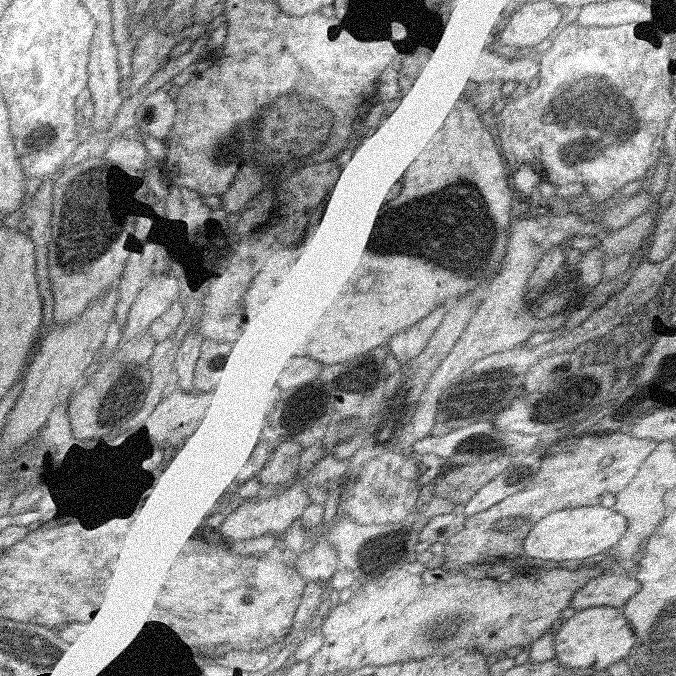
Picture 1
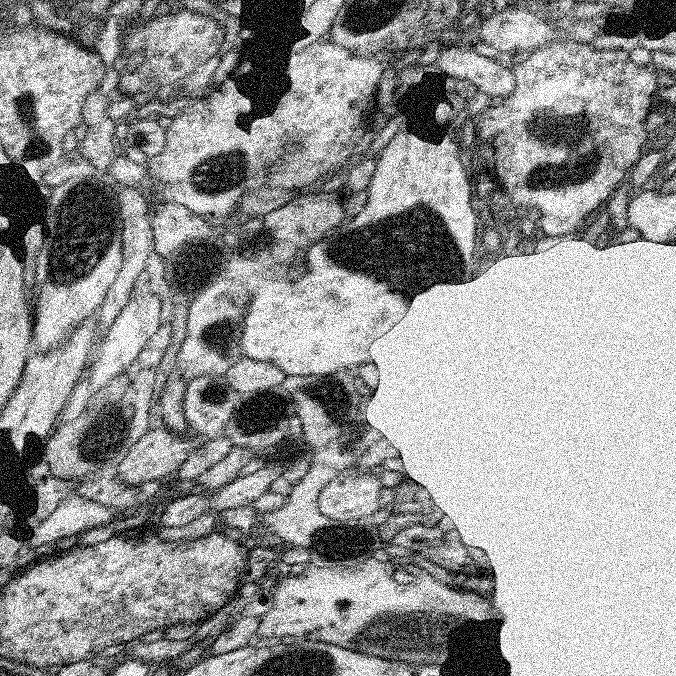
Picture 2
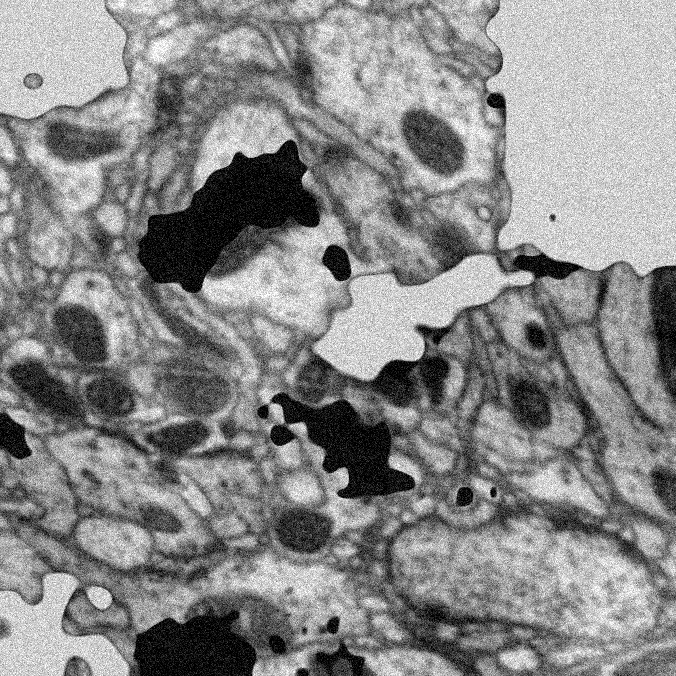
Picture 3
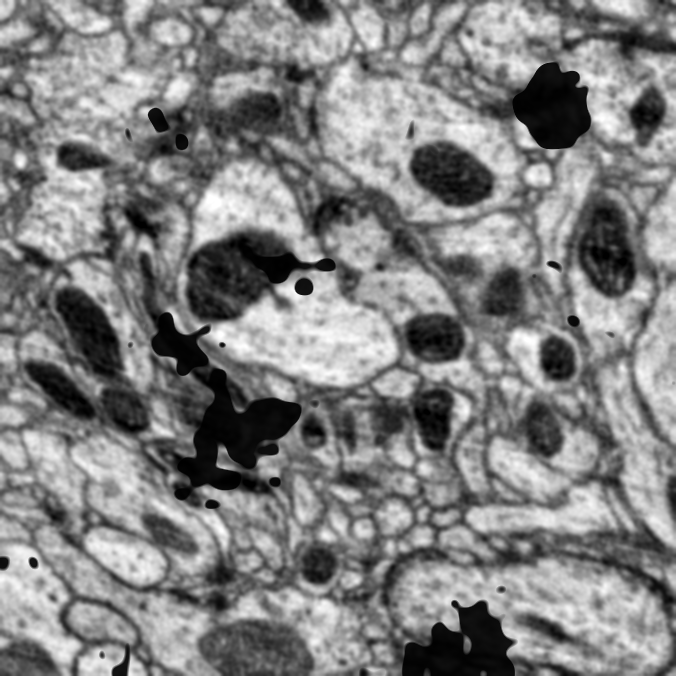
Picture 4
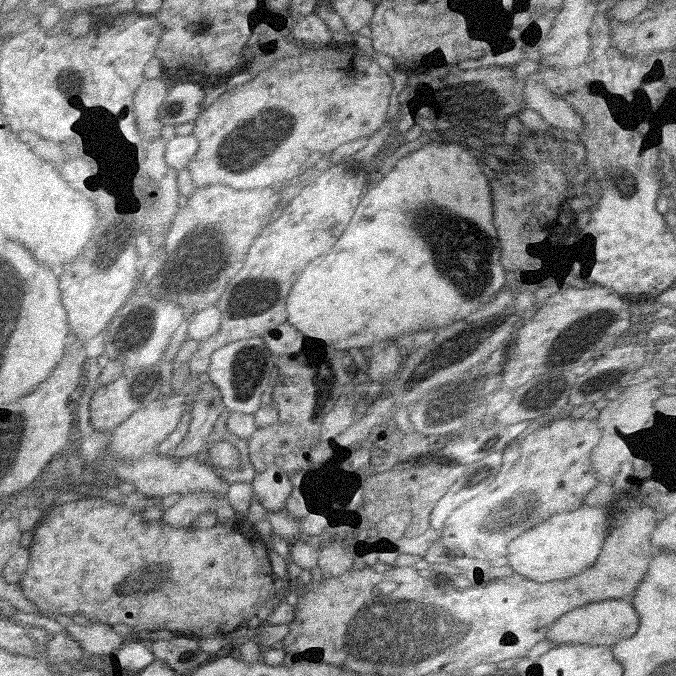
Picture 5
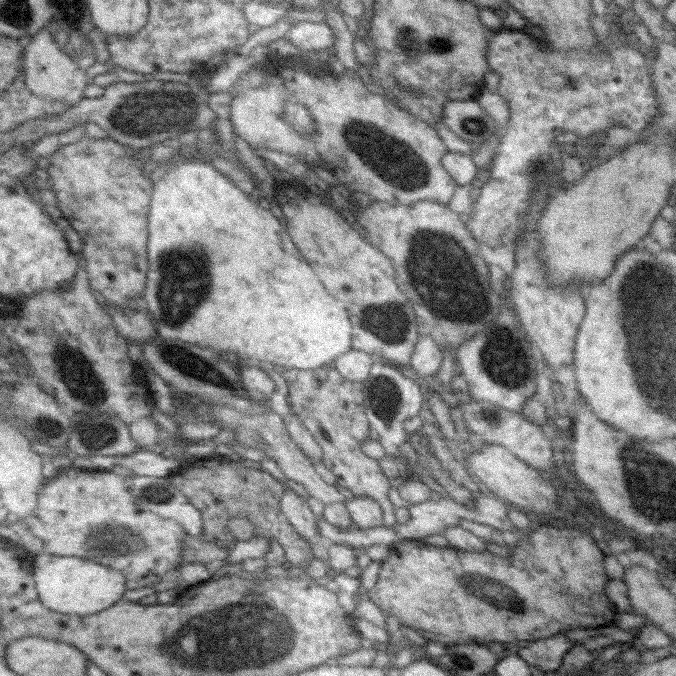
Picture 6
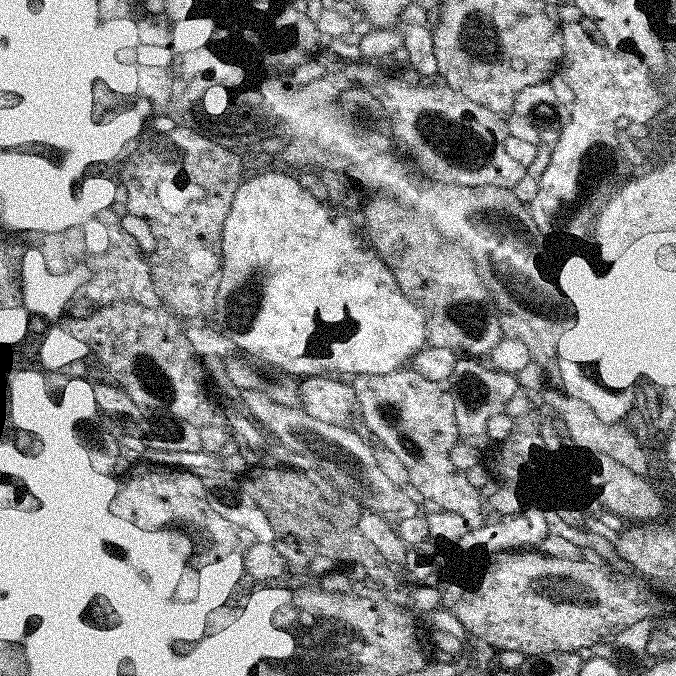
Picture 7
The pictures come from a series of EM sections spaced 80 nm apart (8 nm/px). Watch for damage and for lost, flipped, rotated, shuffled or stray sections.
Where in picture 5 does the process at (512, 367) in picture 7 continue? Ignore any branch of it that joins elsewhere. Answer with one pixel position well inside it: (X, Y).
(204, 324)

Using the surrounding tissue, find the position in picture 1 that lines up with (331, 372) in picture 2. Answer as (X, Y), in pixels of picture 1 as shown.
(366, 356)

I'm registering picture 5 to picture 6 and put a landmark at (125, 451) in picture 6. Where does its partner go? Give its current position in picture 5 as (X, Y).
(514, 421)

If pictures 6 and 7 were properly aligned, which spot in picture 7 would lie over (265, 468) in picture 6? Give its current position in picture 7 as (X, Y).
(336, 481)

